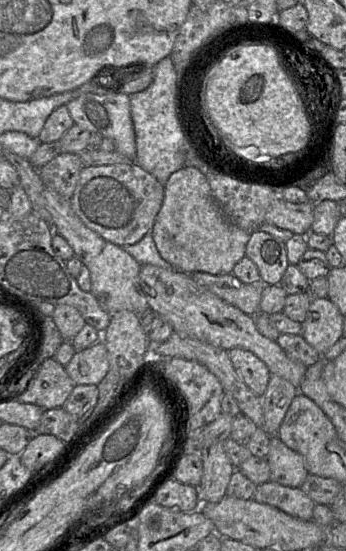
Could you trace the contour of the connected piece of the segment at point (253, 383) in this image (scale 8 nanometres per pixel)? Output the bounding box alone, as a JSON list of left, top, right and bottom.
[228,348,271,397]

